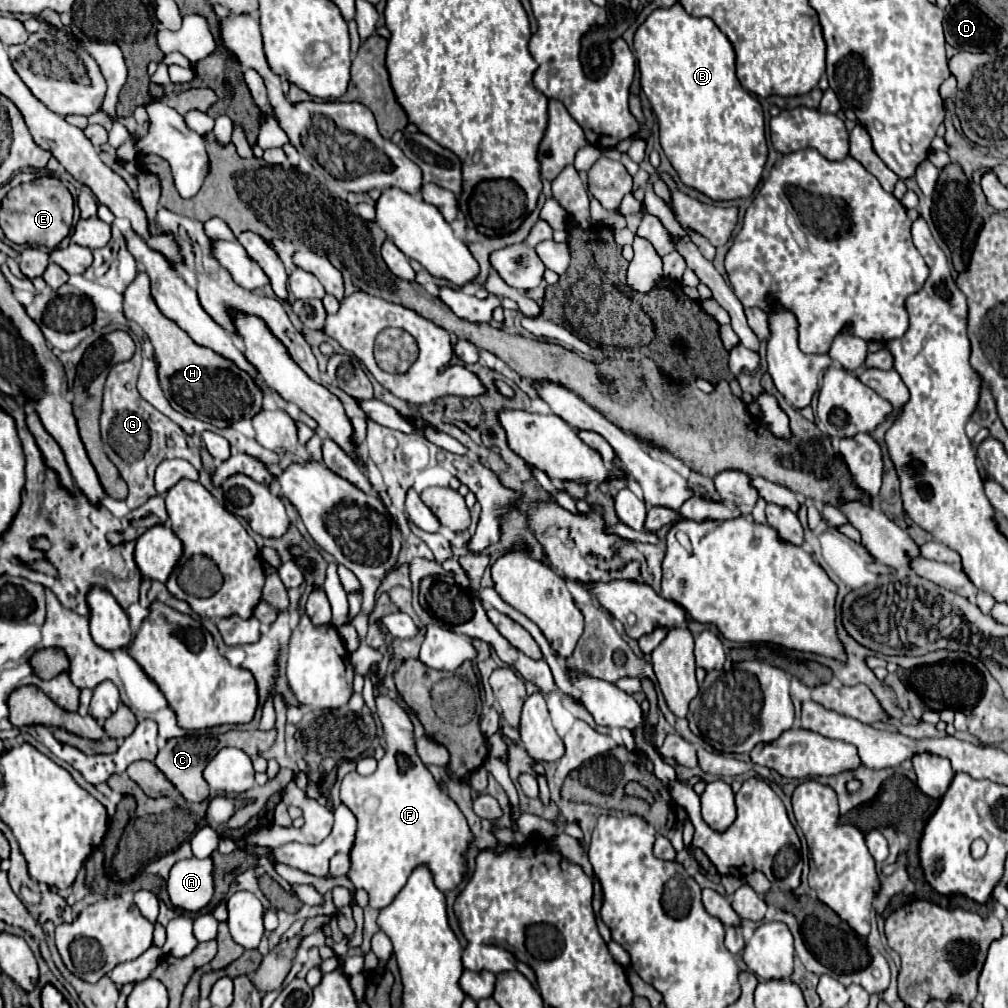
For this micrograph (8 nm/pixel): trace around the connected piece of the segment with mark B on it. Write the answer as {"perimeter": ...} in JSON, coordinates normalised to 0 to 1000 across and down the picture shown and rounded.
{"perimeter":[[[672,3],[668,5],[666,9],[652,9],[644,15],[644,19],[632,29],[630,33],[630,57],[632,57],[632,63],[634,63],[634,68],[636,68],[636,88],[638,92],[642,94],[642,98],[646,100],[646,106],[654,118],[654,136],[656,136],[656,146],[662,154],[662,158],[666,160],[668,168],[674,172],[676,180],[682,184],[682,186],[688,186],[691,188],[693,191],[697,189],[697,193],[701,193],[703,197],[707,199],[727,199],[727,197],[737,197],[737,195],[745,195],[751,182],[755,180],[755,174],[757,174],[757,166],[759,166],[759,160],[761,160],[761,140],[759,140],[759,122],[757,122],[757,108],[753,104],[753,100],[743,94],[731,74],[729,74],[729,49],[725,45],[725,41],[721,39],[721,35],[701,17],[686,17],[680,13],[680,9]]]}

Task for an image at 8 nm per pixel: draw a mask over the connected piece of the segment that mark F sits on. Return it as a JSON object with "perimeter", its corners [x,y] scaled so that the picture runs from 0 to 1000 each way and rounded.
{"perimeter":[[[374,689],[374,709],[382,727],[382,749],[376,755],[376,761],[370,769],[360,771],[354,765],[346,767],[340,777],[338,777],[338,795],[348,803],[348,807],[354,813],[354,832],[348,842],[348,862],[346,862],[346,872],[354,882],[362,882],[366,886],[366,898],[372,902],[380,902],[390,896],[394,886],[400,882],[404,876],[404,870],[408,864],[424,856],[432,878],[439,884],[445,886],[451,880],[457,878],[459,870],[463,868],[463,852],[461,846],[469,836],[469,826],[463,818],[463,813],[451,799],[451,795],[438,785],[430,769],[426,767],[424,759],[418,755],[414,747],[414,733],[410,729],[410,717],[406,709],[396,701],[394,695],[390,695],[384,689]]]}

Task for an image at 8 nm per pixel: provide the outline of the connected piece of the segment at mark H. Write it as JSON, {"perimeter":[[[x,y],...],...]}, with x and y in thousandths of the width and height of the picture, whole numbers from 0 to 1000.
{"perimeter":[[[138,271],[138,275],[134,275],[134,279],[126,285],[122,307],[124,314],[134,318],[152,340],[158,360],[158,378],[172,406],[186,412],[193,410],[195,416],[219,426],[229,424],[233,418],[237,418],[243,412],[245,402],[247,406],[251,406],[253,392],[245,384],[241,368],[211,346],[195,342],[188,334],[188,330],[182,328],[174,318],[162,314],[162,311],[154,303],[154,297],[150,295],[150,281],[144,271]]]}

